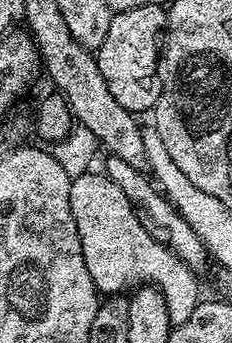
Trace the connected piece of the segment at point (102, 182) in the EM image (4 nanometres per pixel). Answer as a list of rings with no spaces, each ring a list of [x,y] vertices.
[[[88,172],[79,175],[71,181],[69,193],[71,216],[75,220],[75,228],[79,232],[79,244],[83,252],[83,264],[87,264],[87,272],[91,272],[91,280],[95,288],[102,295],[113,296],[118,292],[129,292],[138,286],[150,282],[160,290],[167,300],[167,308],[171,320],[176,324],[187,320],[191,312],[195,312],[197,303],[202,301],[203,294],[197,287],[198,275],[187,263],[177,259],[177,253],[169,249],[164,242],[156,242],[151,236],[145,234],[145,229],[139,224],[133,205],[123,196],[123,188],[112,182],[103,172]]]

